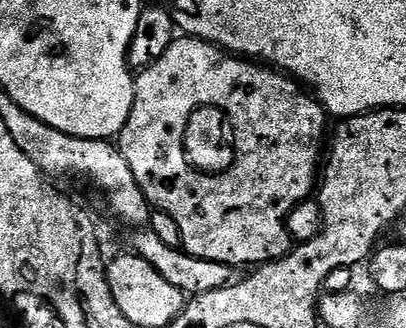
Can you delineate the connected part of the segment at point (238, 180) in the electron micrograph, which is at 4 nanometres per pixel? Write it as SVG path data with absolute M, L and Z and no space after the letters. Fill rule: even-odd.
M178 37L175 38L172 45L168 45L168 53L164 53L164 57L160 57L160 61L137 72L134 80L132 109L128 113L128 121L124 125L124 129L116 137L116 146L122 152L124 160L128 163L128 168L136 179L136 184L143 191L150 207L168 213L168 217L172 217L172 221L176 221L176 225L180 225L181 250L186 251L192 257L200 257L204 261L220 261L231 265L239 265L238 263L261 265L272 263L275 259L282 259L292 250L292 240L286 228L286 219L296 204L311 198L312 192L315 190L316 180L320 175L318 142L321 141L322 134L326 131L326 122L328 122L328 116L322 104L314 98L313 94L303 90L291 76L273 66L263 65L261 62L251 61L229 51L223 51L221 47L215 43L207 43L205 39ZM201 107L211 107L214 111L223 111L227 121L230 122L231 129L234 130L234 156L230 159L230 167L224 168L223 171L210 171L214 167L214 139L212 136L206 135L202 139L203 155L198 151L190 151L189 145L186 144L186 130L190 127L190 118L193 117L194 111L200 110Z

